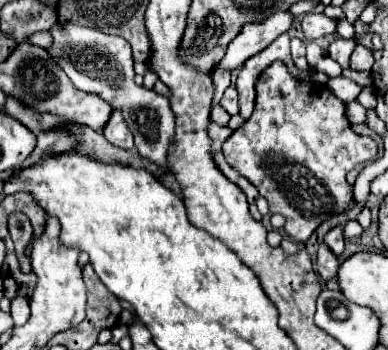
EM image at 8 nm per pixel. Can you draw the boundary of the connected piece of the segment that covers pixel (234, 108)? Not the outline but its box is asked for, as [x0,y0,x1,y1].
[220,84,238,114]

